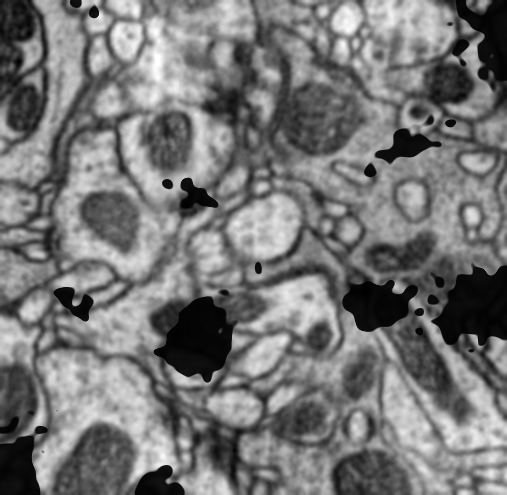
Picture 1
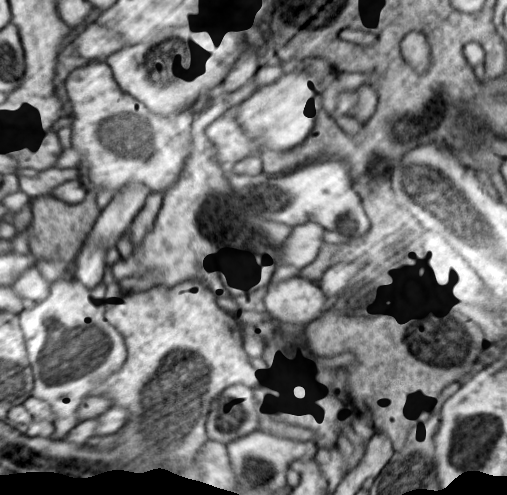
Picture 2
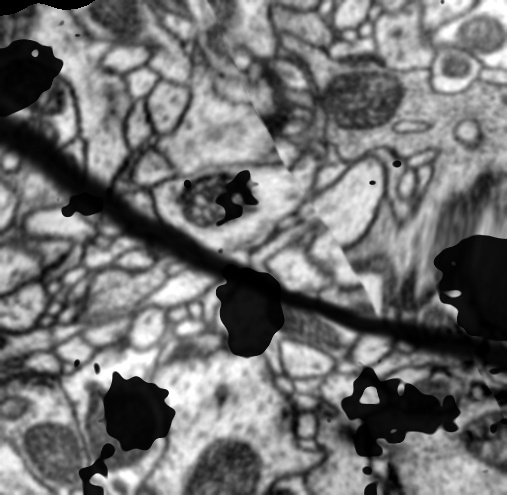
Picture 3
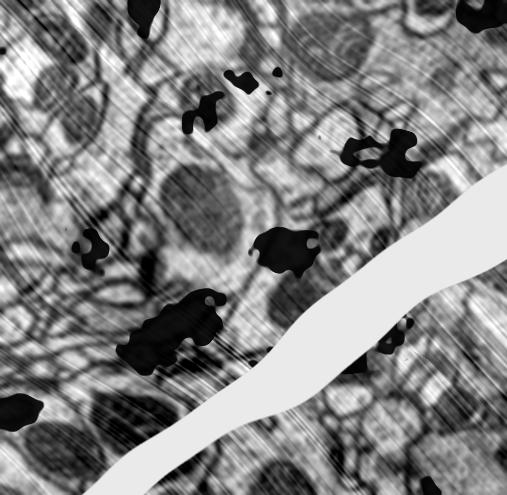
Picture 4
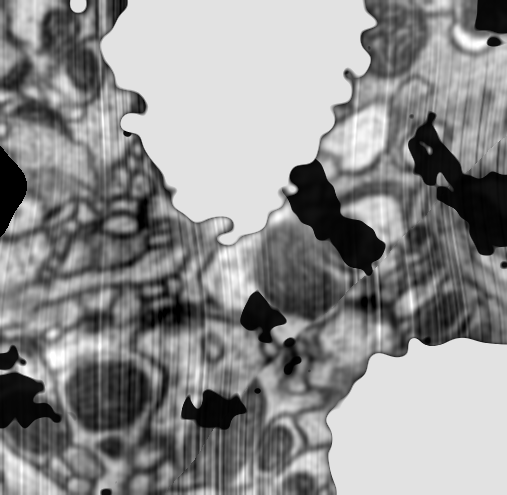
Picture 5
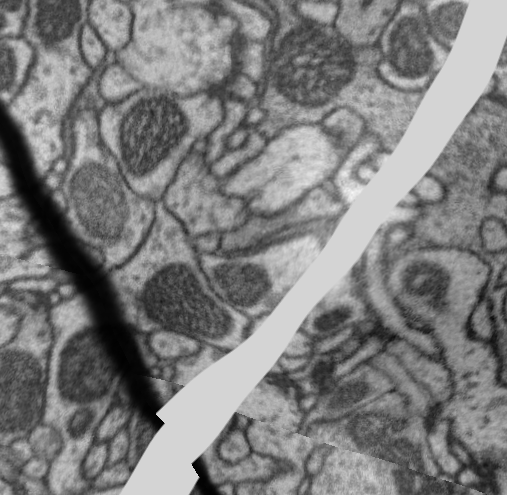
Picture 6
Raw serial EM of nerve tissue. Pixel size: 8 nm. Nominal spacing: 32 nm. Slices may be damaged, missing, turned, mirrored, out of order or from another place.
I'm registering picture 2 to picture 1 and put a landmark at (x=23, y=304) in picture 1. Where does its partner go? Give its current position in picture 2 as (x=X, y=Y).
(x=81, y=263)

